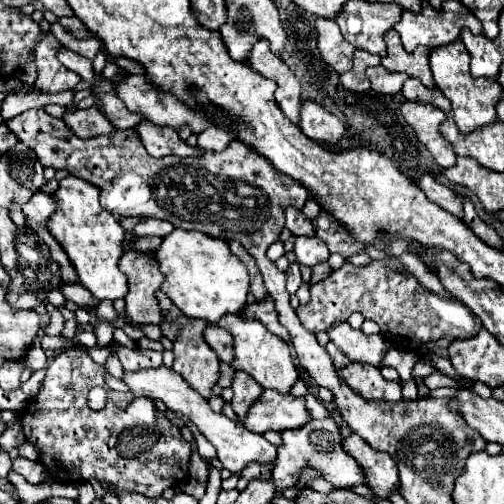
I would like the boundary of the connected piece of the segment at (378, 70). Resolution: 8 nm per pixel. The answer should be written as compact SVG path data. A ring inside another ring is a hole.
M382 65L368 67L366 69L366 77L370 79L374 91L386 93L386 95L398 93L402 89L402 83L408 79L408 75L404 75L404 73L390 73Z

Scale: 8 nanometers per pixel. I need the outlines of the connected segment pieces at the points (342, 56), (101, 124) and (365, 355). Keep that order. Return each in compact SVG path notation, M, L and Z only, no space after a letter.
M316 19L318 29L318 49L322 59L334 67L336 73L346 73L352 69L354 49L340 33L340 27L334 19Z
M96 107L90 109L76 109L76 111L66 111L62 115L62 121L78 135L78 137L96 137L96 135L108 135L112 133L110 121L100 115Z
M348 323L334 325L328 335L350 357L350 361L368 363L374 367L382 363L390 347L390 341L382 335L364 335L360 329L352 329Z

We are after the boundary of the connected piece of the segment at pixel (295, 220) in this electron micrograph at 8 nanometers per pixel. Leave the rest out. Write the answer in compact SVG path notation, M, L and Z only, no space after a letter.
M286 209L286 227L292 231L292 235L304 235L304 237L314 237L314 227L310 223L310 219L304 217L304 213L300 209Z

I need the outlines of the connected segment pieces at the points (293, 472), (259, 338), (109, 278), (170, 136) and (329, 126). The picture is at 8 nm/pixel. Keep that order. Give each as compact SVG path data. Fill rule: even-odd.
M332 419L310 421L308 425L304 425L300 429L288 429L282 433L282 441L284 443L278 447L278 461L276 461L276 467L272 471L274 483L276 483L276 495L282 495L282 489L286 489L286 487L298 485L302 469L320 471L322 479L338 489L364 483L362 467L350 455L344 453L340 429Z
M226 315L218 323L220 327L228 329L234 335L234 361L232 367L236 371L248 373L256 383L260 383L264 389L276 389L280 393L290 393L292 385L298 381L298 371L294 367L294 359L290 355L290 347L272 335L260 321L248 321L240 319L240 315Z
M68 175L66 179L60 181L60 187L54 193L58 209L50 217L48 229L66 251L72 267L76 269L80 285L86 287L94 295L94 299L98 301L124 299L128 293L128 281L124 273L120 273L118 269L118 259L122 255L122 243L126 231L112 213L100 207L98 197L100 197L100 189L96 185L80 177Z
M144 121L136 127L146 151L152 157L164 157L164 155L180 155L180 157L200 157L198 147L188 147L180 137L176 129L160 129L160 125L152 125L150 121Z
M304 101L302 103L300 129L312 141L328 143L328 145L340 143L340 139L346 131L344 123L336 115L332 115L330 111L326 111L322 105L318 105L314 101Z

